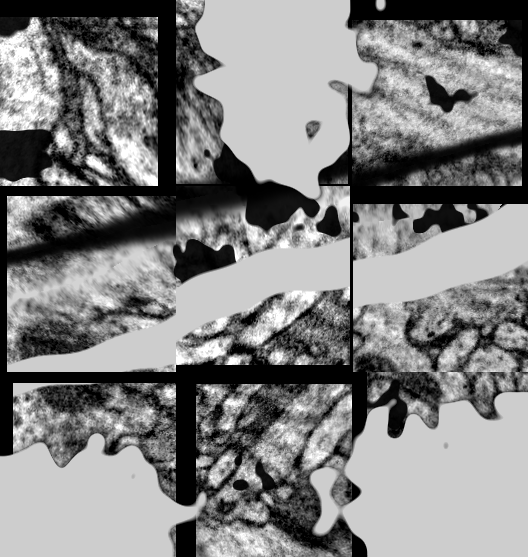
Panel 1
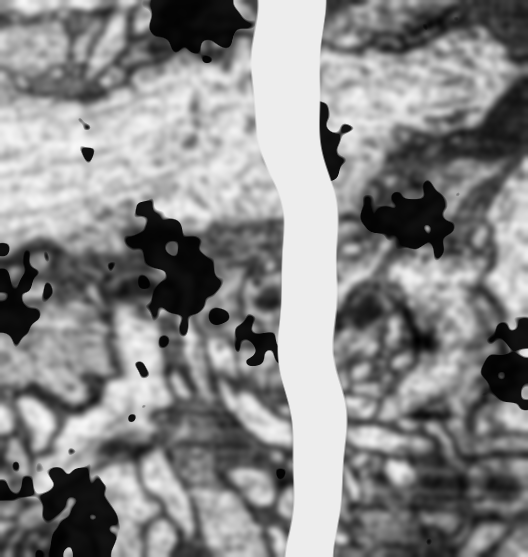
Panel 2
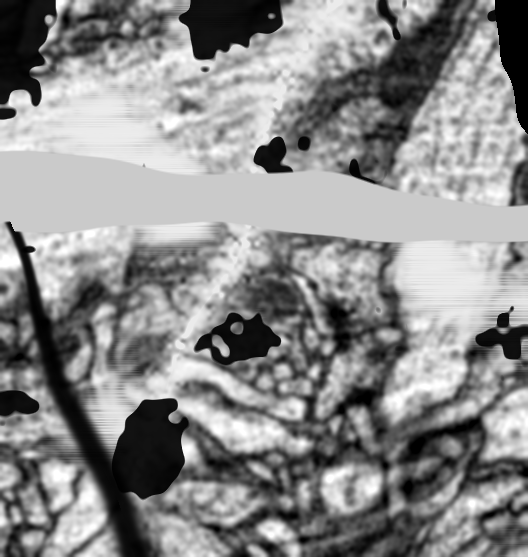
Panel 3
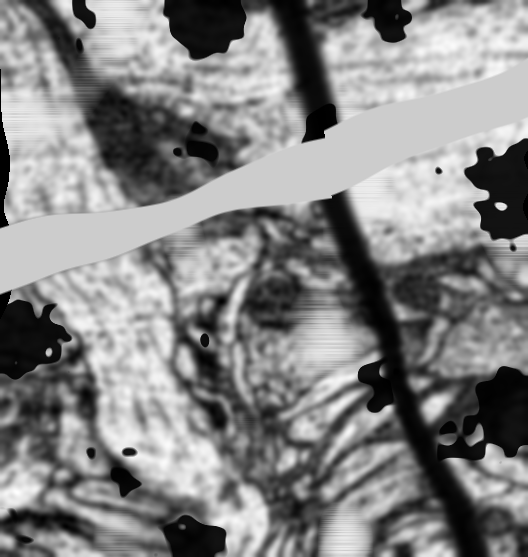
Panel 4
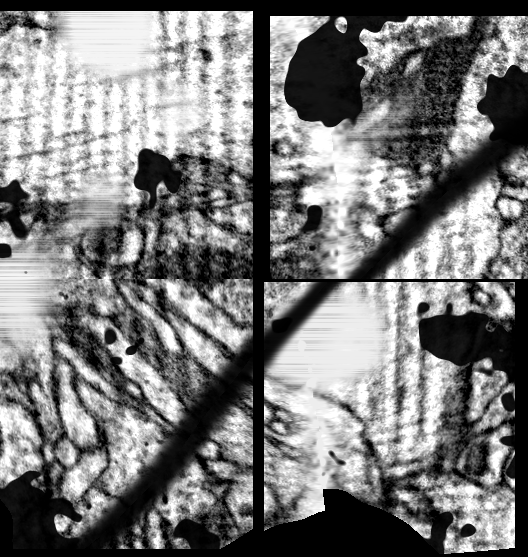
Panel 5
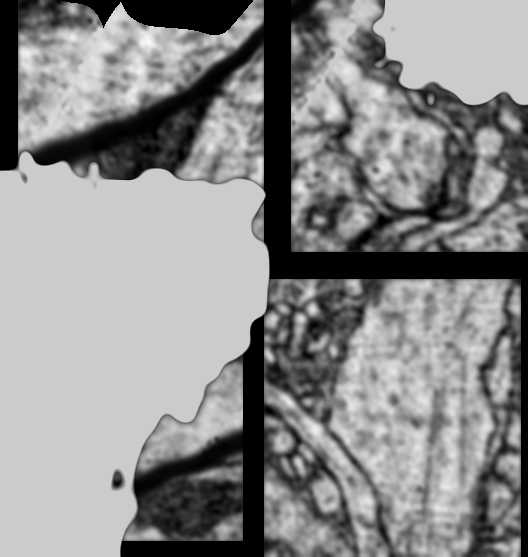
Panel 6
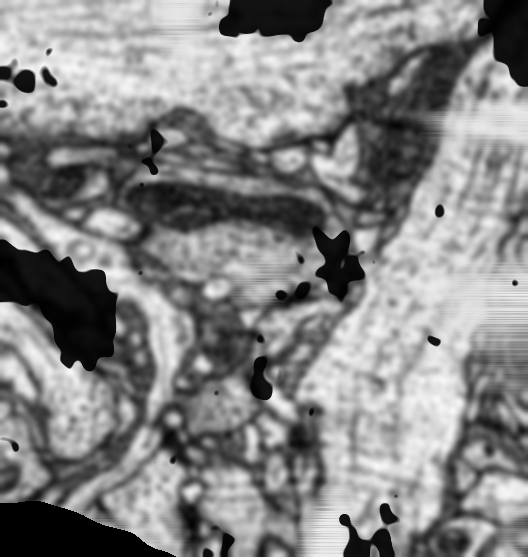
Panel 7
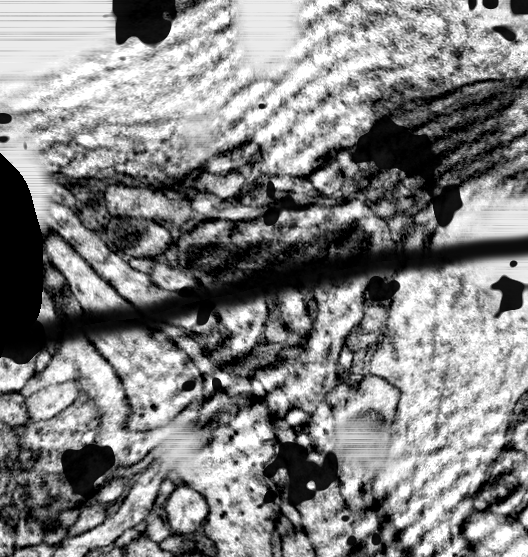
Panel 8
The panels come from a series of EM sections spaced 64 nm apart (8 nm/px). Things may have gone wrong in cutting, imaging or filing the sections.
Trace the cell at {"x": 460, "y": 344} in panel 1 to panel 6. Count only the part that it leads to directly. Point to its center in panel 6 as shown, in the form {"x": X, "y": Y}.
{"x": 326, "y": 102}

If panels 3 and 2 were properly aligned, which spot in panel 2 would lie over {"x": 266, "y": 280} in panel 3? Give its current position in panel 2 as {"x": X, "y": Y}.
{"x": 366, "y": 291}

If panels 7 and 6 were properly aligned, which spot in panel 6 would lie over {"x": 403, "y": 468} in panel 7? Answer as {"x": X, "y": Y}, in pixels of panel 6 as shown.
{"x": 446, "y": 498}

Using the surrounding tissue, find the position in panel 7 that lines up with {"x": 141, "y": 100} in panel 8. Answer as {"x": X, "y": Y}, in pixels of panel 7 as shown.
{"x": 95, "y": 67}

